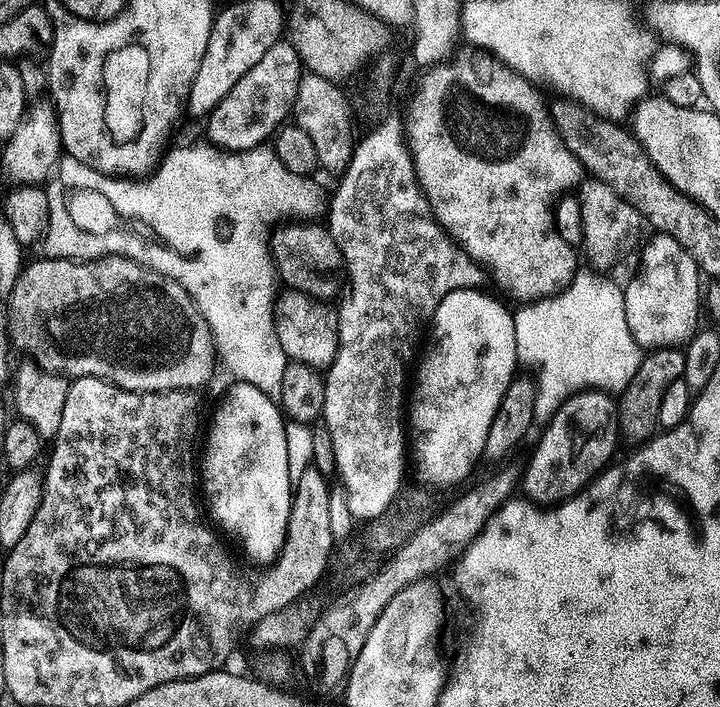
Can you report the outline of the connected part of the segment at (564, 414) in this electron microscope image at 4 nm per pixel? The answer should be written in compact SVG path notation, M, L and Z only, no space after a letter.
M585 390L576 392L561 406L552 419L543 425L544 433L528 460L528 469L522 472L522 492L527 499L541 505L552 506L569 496L576 495L594 477L603 472L606 465L613 459L616 452L616 443L622 440L620 430L620 410L615 395L604 390Z

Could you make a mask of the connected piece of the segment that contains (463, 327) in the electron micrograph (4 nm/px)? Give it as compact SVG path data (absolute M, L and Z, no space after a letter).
M459 288L448 292L446 298L438 306L438 310L432 315L430 330L432 328L432 341L428 344L428 355L420 360L416 368L416 389L410 392L410 452L416 455L416 468L428 480L458 480L470 473L472 467L485 455L486 436L490 431L491 420L498 413L499 403L506 394L513 377L517 375L518 361L516 359L516 339L514 338L514 315L500 300L487 296L480 288Z

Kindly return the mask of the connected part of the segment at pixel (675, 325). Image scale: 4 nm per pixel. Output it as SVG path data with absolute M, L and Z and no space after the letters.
M656 232L652 236L642 252L642 270L623 287L627 326L636 343L646 350L687 343L699 327L698 310L702 308L702 276L693 256L672 235Z

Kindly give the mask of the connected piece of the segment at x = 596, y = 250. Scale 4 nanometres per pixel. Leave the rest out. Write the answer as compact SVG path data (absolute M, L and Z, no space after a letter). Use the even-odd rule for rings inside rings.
M588 178L579 185L582 237L582 256L589 260L591 267L600 274L608 274L620 260L628 239L642 228L642 217L638 209L629 200L619 196L608 184L595 178ZM584 248L584 252L583 252Z

